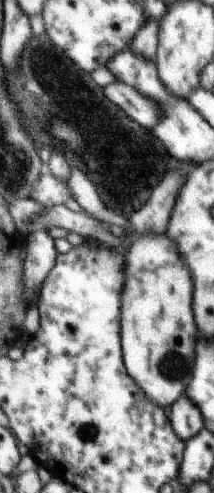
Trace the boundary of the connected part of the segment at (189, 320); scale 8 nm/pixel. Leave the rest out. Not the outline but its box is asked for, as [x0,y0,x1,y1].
[121,234,197,407]

